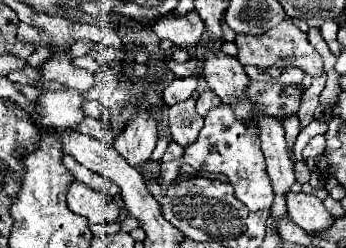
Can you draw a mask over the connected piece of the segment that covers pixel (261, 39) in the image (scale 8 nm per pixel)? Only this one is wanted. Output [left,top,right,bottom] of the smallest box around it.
[235,19,323,77]

